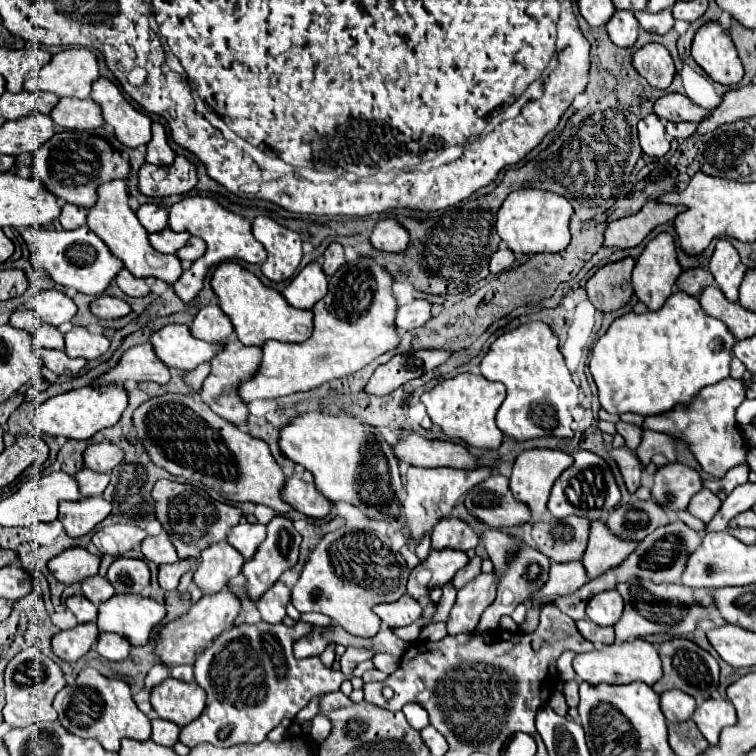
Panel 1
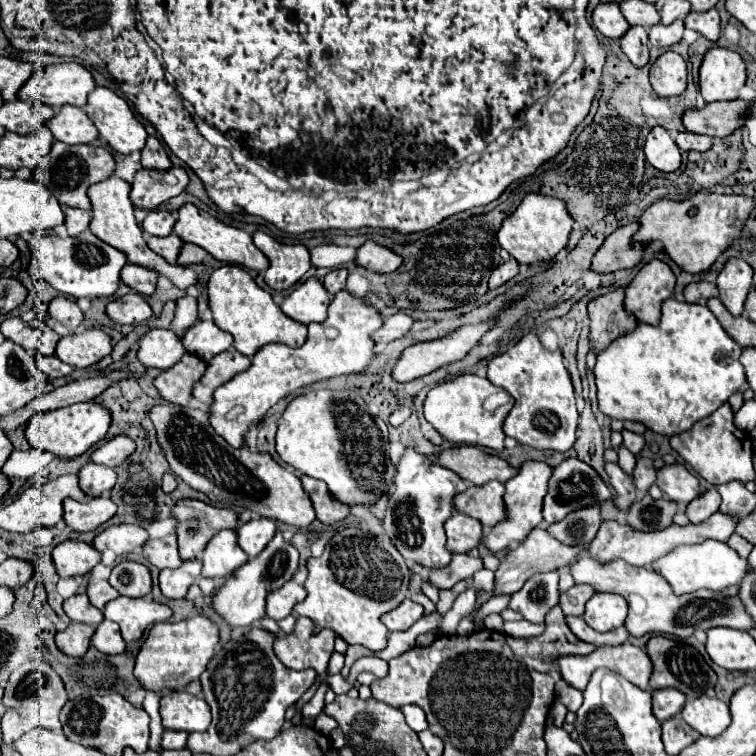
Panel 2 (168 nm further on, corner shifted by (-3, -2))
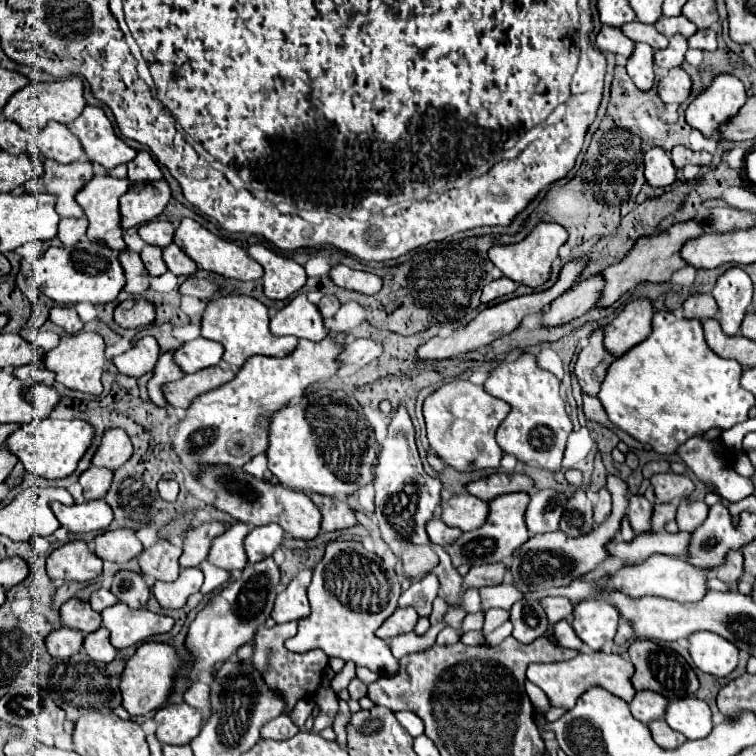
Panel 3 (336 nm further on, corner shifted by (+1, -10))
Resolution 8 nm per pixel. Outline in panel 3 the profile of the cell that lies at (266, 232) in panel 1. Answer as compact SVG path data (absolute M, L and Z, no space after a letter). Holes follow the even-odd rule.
M252 245L248 255L264 267L264 295L268 299L286 299L306 283L304 267L294 259L282 257L264 245Z

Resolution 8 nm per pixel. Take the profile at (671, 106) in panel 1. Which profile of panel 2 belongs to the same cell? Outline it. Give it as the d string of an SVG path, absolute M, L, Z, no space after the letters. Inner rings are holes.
M744 99L734 101L716 101L708 103L704 109L692 109L684 113L684 127L690 133L710 135L710 137L724 137L732 131L744 127L744 119L750 113L752 103Z

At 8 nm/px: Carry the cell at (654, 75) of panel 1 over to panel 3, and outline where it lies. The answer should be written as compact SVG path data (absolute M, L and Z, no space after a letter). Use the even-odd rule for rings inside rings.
M674 67L668 71L668 75L664 79L660 79L658 83L658 97L668 105L668 103L684 103L690 95L690 87L692 87L692 79L688 77L688 73L682 67Z

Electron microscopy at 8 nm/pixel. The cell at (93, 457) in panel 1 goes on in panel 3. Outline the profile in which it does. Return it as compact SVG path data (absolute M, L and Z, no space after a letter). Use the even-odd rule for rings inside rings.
M110 429L104 433L102 443L98 451L94 453L92 465L96 467L106 467L106 469L118 469L132 457L132 441L124 431L120 429Z

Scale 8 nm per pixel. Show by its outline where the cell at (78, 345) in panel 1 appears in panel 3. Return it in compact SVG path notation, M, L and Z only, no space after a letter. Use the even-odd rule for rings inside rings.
M76 333L76 335L66 335L60 339L60 345L54 347L52 351L46 353L46 369L56 373L56 381L64 383L70 389L100 395L102 393L102 383L100 377L104 373L104 339L98 333Z

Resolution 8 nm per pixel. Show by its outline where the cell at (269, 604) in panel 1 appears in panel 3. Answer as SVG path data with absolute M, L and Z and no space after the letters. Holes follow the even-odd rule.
M294 579L282 593L278 593L272 609L272 619L276 623L288 623L288 621L298 621L310 613L310 605L306 599L306 589L298 585Z

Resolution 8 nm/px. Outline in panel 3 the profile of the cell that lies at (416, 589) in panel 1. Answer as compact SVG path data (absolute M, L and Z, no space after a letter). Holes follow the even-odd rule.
M496 563L496 565L478 565L472 567L466 575L464 575L464 589L470 587L484 587L484 585L500 585L502 577L504 577L504 563Z

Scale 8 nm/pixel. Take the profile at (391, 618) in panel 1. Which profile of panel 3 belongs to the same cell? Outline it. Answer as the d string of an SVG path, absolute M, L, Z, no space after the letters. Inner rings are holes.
M398 607L398 609L382 623L382 627L376 631L376 637L384 639L384 641L390 641L390 639L396 637L396 635L414 631L416 621L418 621L418 613L416 613L412 607L406 607L406 609Z

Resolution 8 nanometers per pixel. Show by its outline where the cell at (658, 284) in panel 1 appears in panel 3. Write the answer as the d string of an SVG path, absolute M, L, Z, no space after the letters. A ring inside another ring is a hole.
M638 297L630 301L618 317L614 317L606 325L606 337L604 343L608 351L612 351L616 357L644 341L652 333L652 315L654 307L648 297Z

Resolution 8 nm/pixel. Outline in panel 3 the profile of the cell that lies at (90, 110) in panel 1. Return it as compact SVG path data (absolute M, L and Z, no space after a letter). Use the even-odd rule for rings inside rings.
M52 121L48 123L30 145L30 153L50 157L58 163L72 163L84 157L84 149L68 125Z

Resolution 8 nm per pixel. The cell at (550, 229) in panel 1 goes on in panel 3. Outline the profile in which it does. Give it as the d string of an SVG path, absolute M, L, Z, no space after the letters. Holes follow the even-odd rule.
M540 221L528 237L524 237L520 243L508 243L508 245L494 245L488 251L490 261L512 281L518 281L528 287L540 287L550 277L552 261L558 257L558 249L568 241L568 233L562 225L556 223L544 223Z

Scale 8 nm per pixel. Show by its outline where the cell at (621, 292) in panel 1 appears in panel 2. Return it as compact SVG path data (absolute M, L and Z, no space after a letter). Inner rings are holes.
M612 289L610 293L588 303L590 315L590 349L602 353L614 339L626 335L636 327L636 319L624 309L624 291Z

